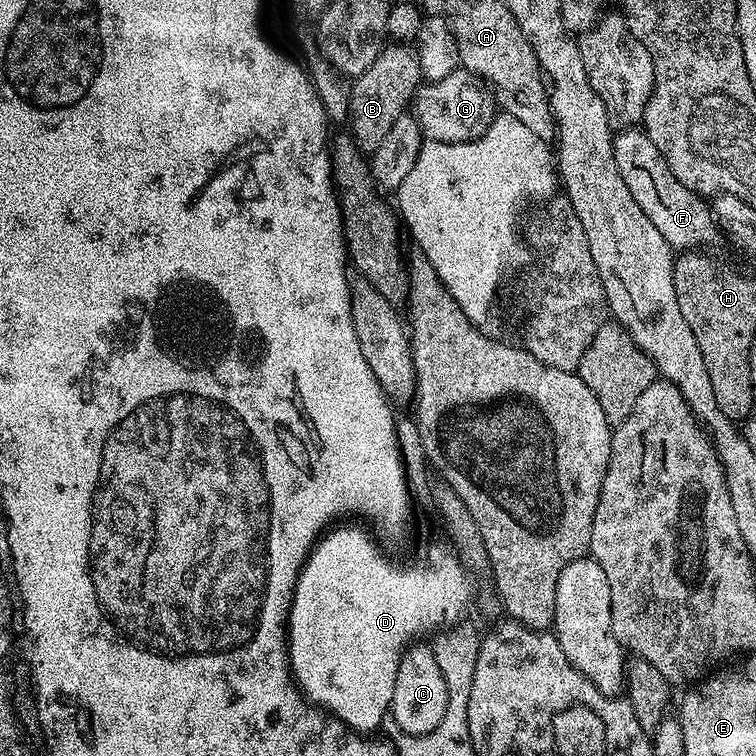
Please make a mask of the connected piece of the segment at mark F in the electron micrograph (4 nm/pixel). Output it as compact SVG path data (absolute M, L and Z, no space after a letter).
M626 127L615 133L612 145L614 146L614 162L626 182L630 194L634 194L634 202L638 202L638 206L642 206L642 214L646 214L646 218L650 218L650 222L654 222L658 234L662 234L662 238L666 238L666 242L672 249L700 250L705 247L703 244L712 244L716 239L721 238L722 232L713 219L713 209L710 207L709 201L700 193L692 192L686 186L682 186L682 182L678 182L678 178L674 176L674 170L670 170L666 158L662 158L662 154L658 150L658 146L654 146L654 142L650 142L647 132L639 127Z

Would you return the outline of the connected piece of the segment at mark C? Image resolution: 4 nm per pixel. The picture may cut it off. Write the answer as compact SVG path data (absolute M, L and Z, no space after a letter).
M424 642L413 643L401 653L389 708L390 718L394 720L398 732L407 736L425 736L432 733L441 725L449 706L449 688L446 686L439 655L420 643Z

